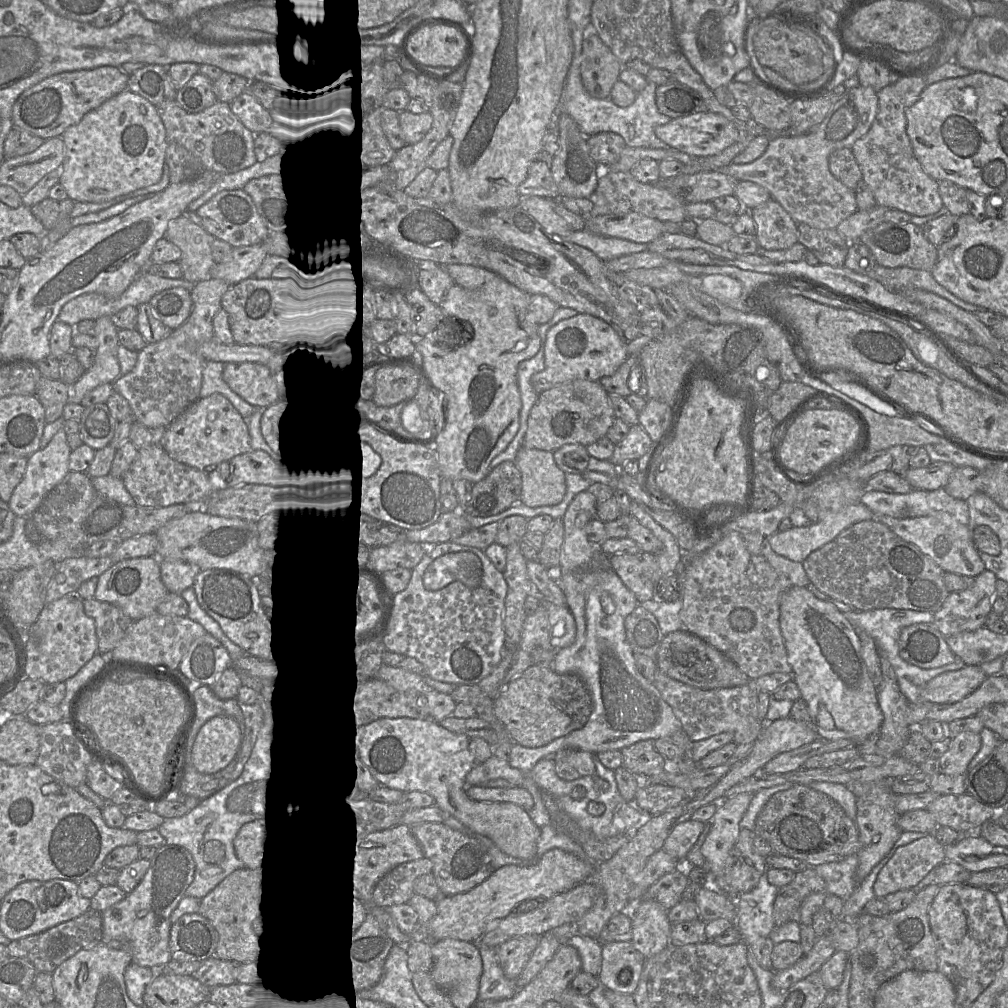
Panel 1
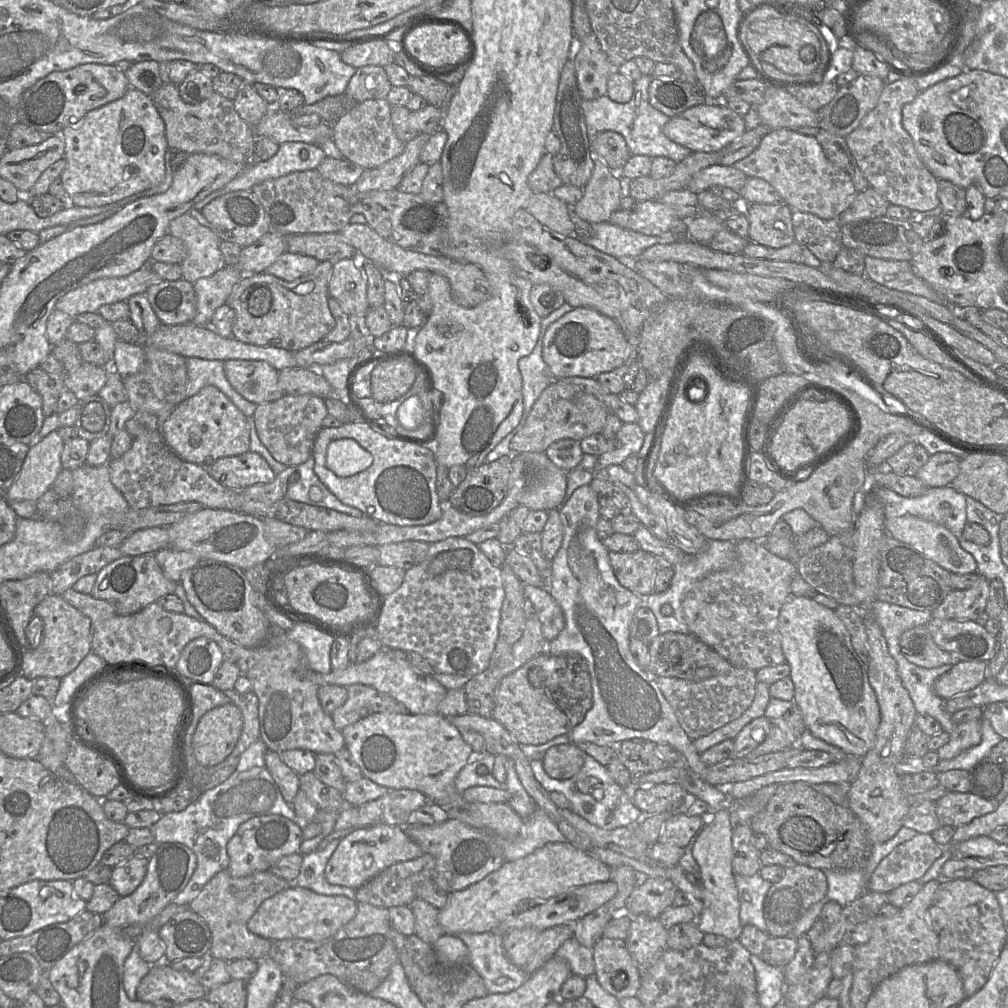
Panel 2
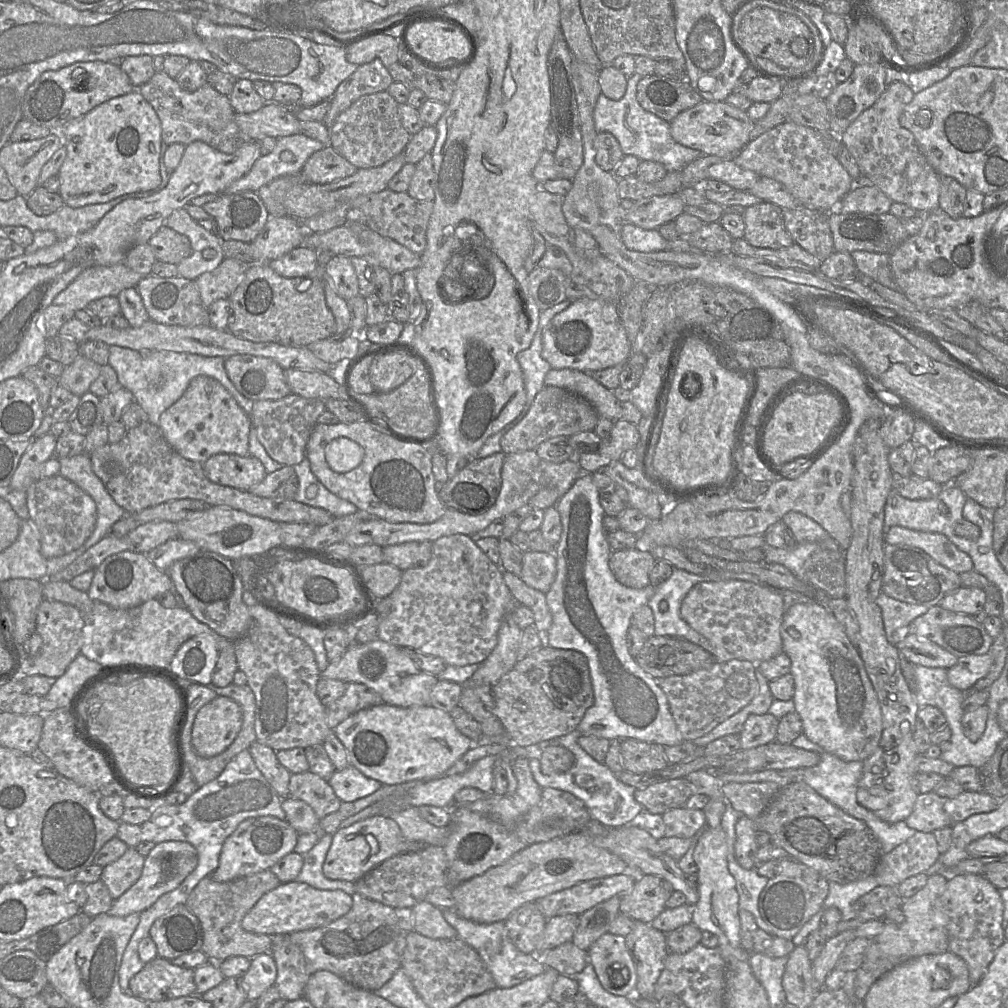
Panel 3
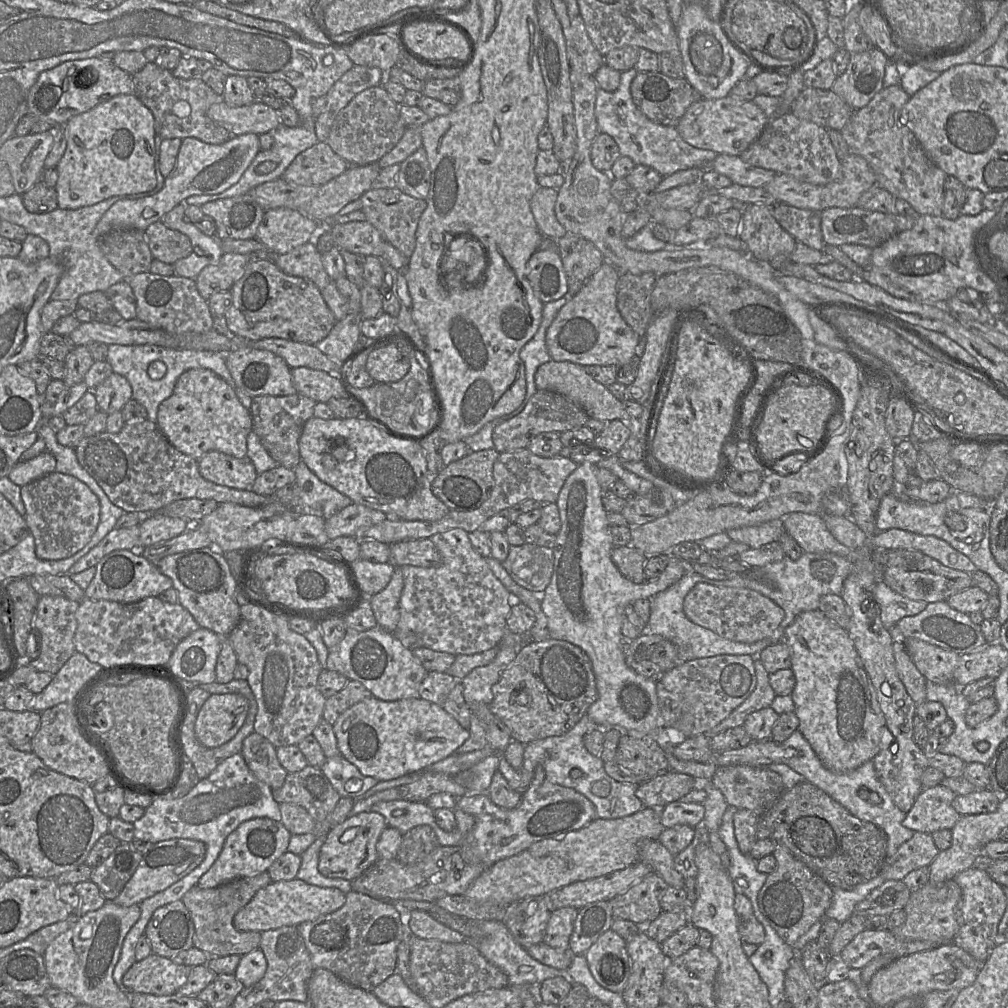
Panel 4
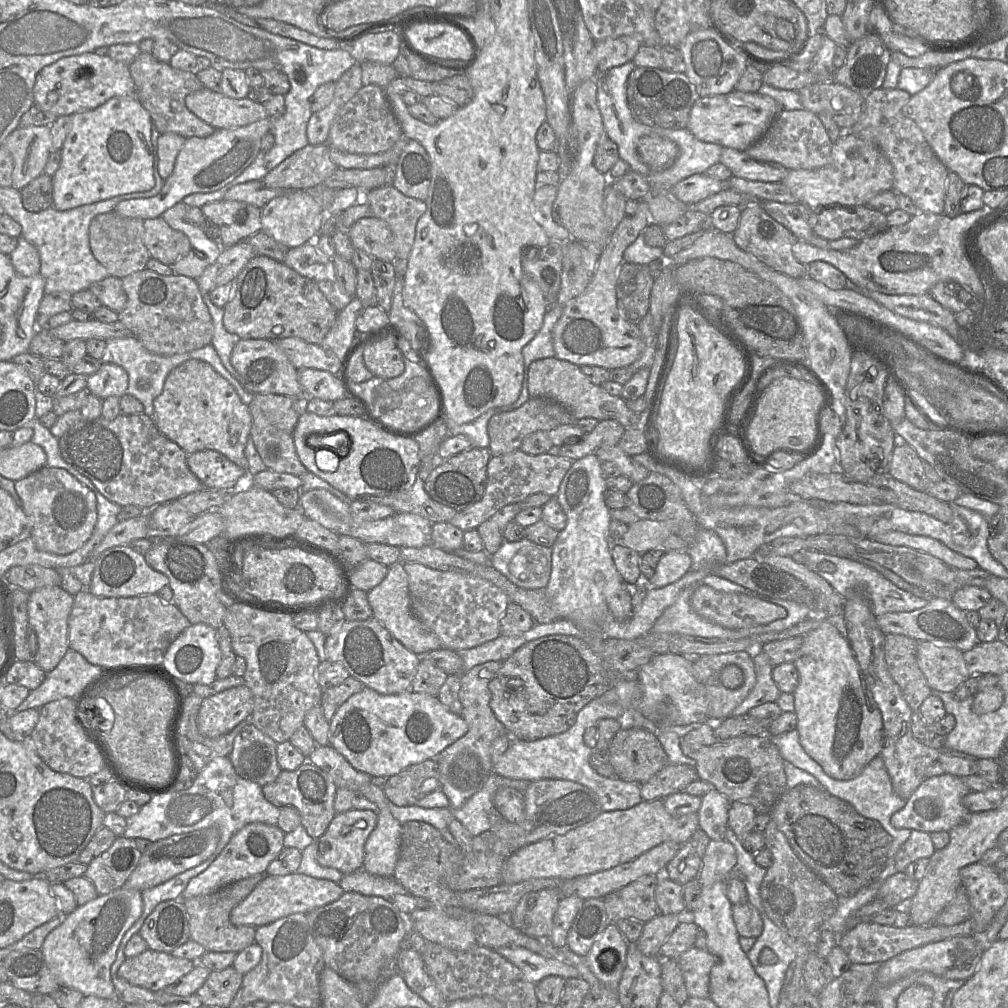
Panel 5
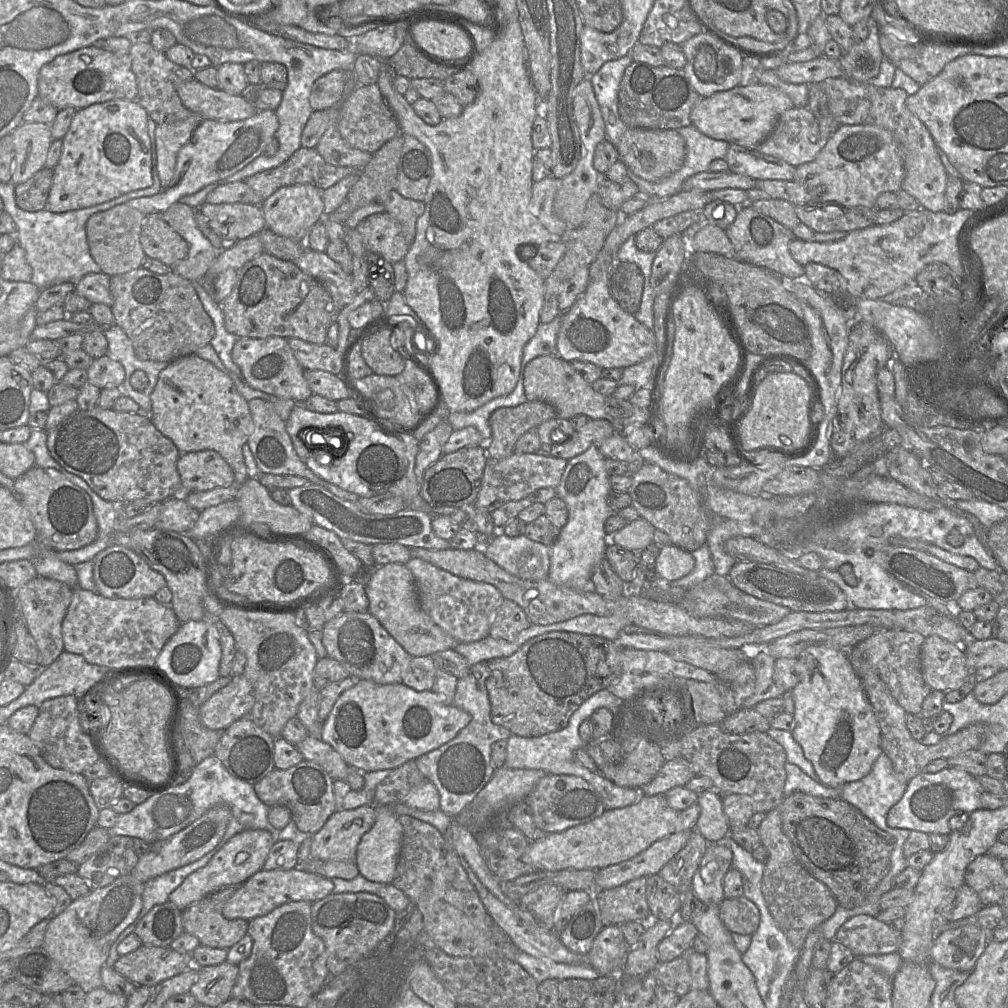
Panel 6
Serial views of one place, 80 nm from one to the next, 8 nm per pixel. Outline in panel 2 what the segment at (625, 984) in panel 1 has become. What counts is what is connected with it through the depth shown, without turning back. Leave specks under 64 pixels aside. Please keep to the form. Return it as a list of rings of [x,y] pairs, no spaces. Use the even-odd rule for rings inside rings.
[[[601,937],[592,949],[595,975],[601,987],[617,999],[636,996],[641,986],[641,973],[627,949],[626,941]]]

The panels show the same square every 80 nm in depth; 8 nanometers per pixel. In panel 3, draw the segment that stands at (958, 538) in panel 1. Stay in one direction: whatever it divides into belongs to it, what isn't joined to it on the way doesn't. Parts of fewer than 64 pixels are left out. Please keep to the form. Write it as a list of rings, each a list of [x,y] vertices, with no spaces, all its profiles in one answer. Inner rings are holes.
[[[892,526],[886,529],[884,541],[886,544],[919,548],[936,562],[958,574],[974,569],[971,557],[940,533]]]

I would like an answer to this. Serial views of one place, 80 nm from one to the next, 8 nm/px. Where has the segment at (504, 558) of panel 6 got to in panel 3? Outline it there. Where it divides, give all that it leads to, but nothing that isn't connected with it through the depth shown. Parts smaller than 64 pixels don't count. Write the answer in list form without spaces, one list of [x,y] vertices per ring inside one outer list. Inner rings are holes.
[[[554,552],[523,553],[520,579],[529,587],[546,594],[556,577],[556,557]]]

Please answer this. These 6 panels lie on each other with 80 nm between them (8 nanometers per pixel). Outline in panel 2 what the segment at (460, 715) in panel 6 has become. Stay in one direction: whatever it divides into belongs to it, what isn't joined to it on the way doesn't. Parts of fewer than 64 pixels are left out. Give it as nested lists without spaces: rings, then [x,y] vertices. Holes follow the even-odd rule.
[[[380,712],[371,714],[341,731],[345,746],[353,760],[359,766],[364,777],[388,789],[411,789],[425,794],[429,801],[444,809],[465,807],[478,818],[486,831],[503,836],[518,835],[523,819],[508,803],[466,802],[455,786],[455,779],[467,764],[472,748],[463,740],[457,727],[440,713],[432,714],[399,714]]]

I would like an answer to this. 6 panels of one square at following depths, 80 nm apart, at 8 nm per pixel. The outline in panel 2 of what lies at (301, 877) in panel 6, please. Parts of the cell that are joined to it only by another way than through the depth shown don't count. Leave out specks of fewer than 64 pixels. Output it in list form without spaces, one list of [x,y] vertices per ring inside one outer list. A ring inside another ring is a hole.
[[[290,885],[264,900],[248,920],[250,932],[271,941],[300,938],[310,941],[323,941],[342,928],[357,913],[357,902],[344,895],[322,895],[308,888]]]

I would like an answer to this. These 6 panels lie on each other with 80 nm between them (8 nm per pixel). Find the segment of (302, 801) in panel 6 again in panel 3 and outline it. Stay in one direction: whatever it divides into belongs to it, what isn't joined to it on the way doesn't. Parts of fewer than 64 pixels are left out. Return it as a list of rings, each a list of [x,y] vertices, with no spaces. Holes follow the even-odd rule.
[[[310,770],[291,775],[288,798],[306,802],[318,819],[338,811],[342,804],[328,781]]]

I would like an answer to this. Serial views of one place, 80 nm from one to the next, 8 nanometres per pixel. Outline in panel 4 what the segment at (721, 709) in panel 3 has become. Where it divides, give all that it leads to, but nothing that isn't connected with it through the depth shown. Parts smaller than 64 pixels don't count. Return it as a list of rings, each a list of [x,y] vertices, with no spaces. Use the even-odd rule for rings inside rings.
[[[742,654],[742,655],[717,655],[707,658],[698,658],[698,659],[692,659],[685,661],[678,665],[677,667],[663,673],[659,678],[656,680],[661,682],[661,684],[664,686],[664,688],[672,693],[675,693],[677,695],[680,695],[682,698],[682,715],[680,719],[676,722],[676,724],[673,727],[666,727],[666,728],[676,728],[681,733],[683,733],[686,737],[703,734],[712,728],[714,728],[716,725],[718,725],[722,720],[727,718],[729,714],[736,709],[739,705],[741,705],[754,691],[756,686],[756,674],[755,674],[755,667],[754,667],[754,657],[752,655],[748,654]]]

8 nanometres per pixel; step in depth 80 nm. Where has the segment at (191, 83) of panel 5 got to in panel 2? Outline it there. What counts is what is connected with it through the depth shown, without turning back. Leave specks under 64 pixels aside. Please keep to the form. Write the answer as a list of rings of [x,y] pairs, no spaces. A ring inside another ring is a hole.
[[[164,83],[151,95],[160,117],[165,123],[165,136],[169,149],[187,154],[215,155],[228,161],[253,164],[257,137],[253,127],[243,121],[234,108],[233,101],[214,93],[196,104],[188,104],[180,96],[178,85]]]

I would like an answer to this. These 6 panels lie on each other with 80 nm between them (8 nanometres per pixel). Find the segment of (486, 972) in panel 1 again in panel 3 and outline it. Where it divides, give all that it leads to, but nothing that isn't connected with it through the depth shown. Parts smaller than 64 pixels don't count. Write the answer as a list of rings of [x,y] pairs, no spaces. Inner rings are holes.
[[[443,910],[443,916],[456,930],[458,939],[479,954],[493,976],[497,988],[516,986],[546,971],[547,967],[538,960],[536,954],[525,954],[512,943],[504,922],[477,923],[458,916],[454,910]]]

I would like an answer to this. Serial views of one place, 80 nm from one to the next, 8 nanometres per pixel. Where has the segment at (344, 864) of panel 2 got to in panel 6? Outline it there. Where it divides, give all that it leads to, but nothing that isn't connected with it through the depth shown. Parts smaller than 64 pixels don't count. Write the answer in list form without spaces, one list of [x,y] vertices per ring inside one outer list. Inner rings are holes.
[[[364,805],[352,810],[335,811],[324,826],[311,836],[311,857],[322,861],[355,862],[357,846],[362,836],[374,825],[377,805]]]

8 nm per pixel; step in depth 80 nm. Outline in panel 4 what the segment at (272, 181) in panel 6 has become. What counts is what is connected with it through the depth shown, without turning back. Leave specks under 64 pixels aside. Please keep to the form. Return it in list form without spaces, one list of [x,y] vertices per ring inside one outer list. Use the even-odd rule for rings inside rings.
[[[326,142],[298,154],[281,179],[302,186],[321,186],[348,170],[349,165]]]

